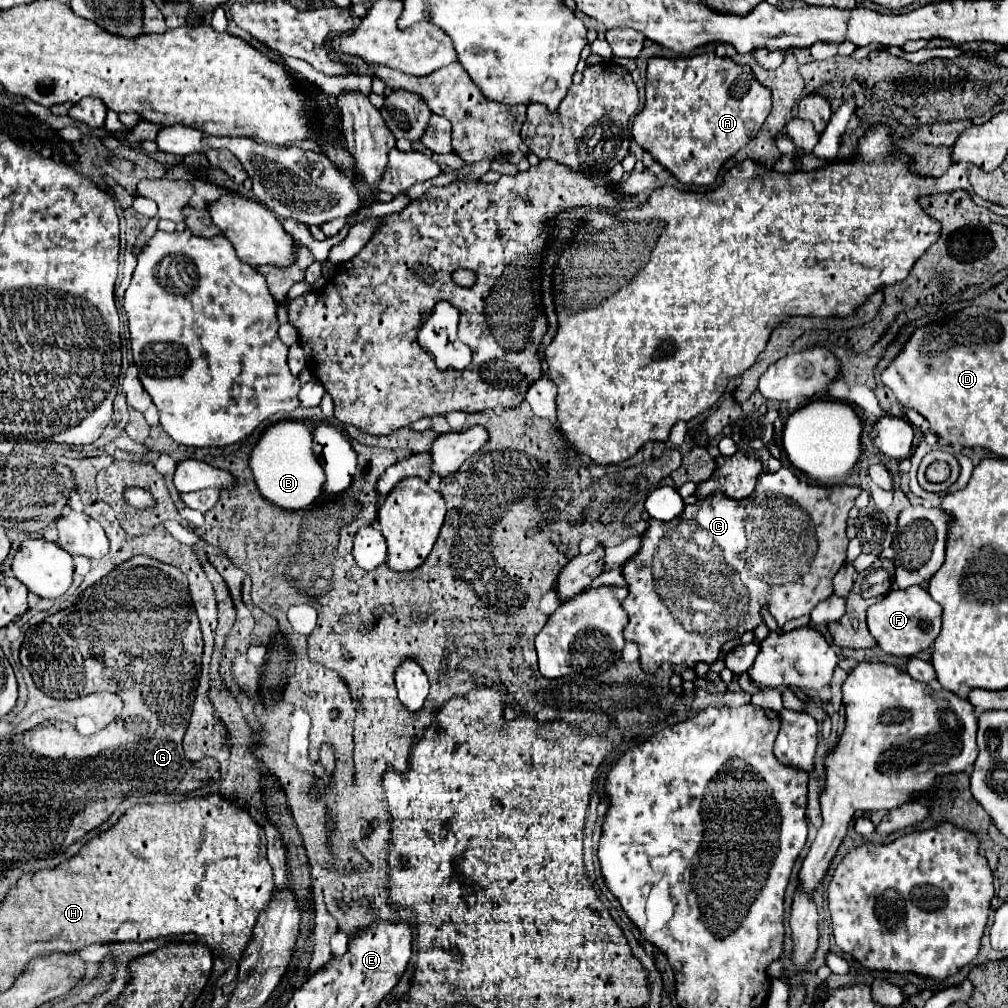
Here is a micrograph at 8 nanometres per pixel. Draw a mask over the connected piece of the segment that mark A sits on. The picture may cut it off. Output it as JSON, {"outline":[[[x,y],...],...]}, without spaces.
{"outline":[[[701,53],[693,57],[653,57],[647,61],[647,101],[643,111],[635,117],[631,133],[633,139],[653,155],[657,163],[669,169],[685,185],[713,185],[719,169],[731,159],[743,145],[747,145],[763,127],[771,99],[769,91],[761,87],[749,69],[749,65],[737,65],[729,57],[717,57],[715,53]]]}

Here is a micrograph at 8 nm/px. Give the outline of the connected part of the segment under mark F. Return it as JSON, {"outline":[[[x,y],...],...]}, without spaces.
{"outline":[[[909,587],[905,591],[893,589],[879,603],[867,609],[867,625],[877,645],[897,657],[913,657],[933,645],[941,629],[941,605],[937,605],[931,595],[921,587]]]}

